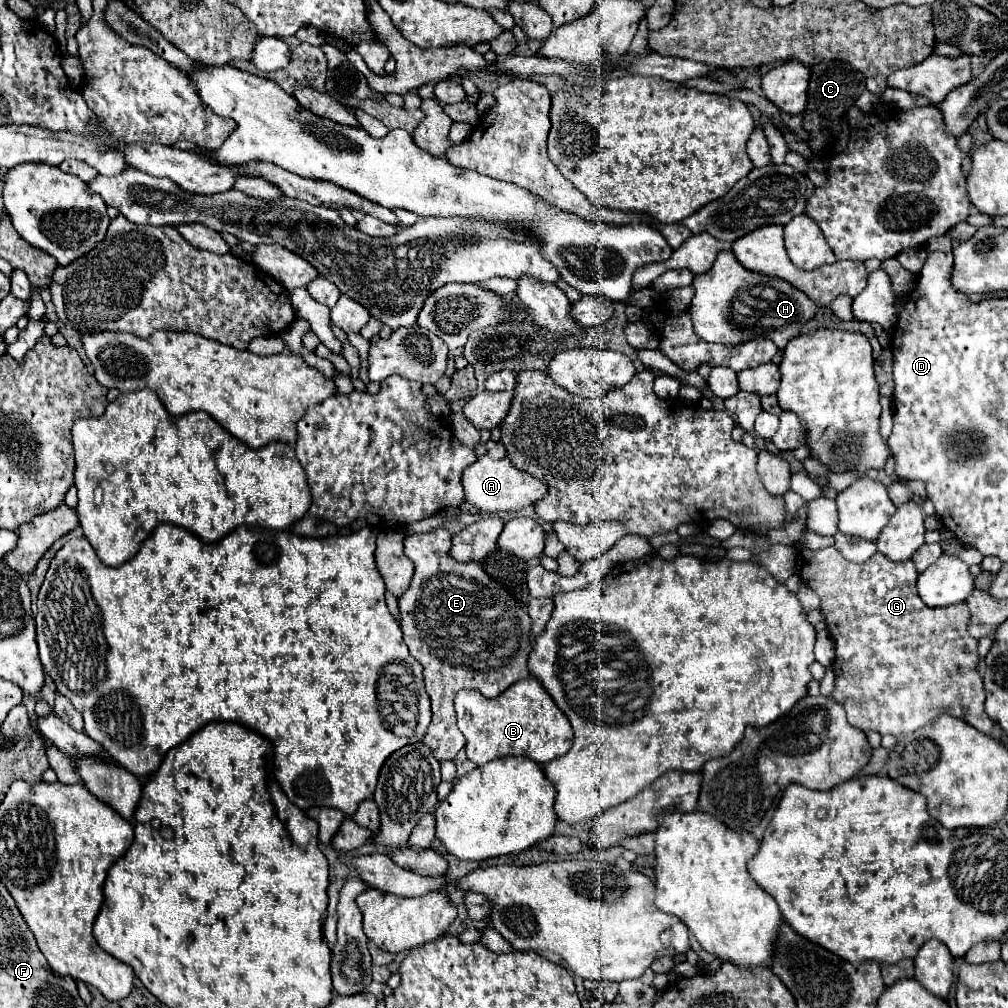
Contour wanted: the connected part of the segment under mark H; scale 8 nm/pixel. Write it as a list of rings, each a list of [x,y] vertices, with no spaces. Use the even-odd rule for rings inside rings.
[[[731,251],[719,253],[711,271],[697,275],[691,285],[695,295],[689,315],[695,333],[707,343],[723,343],[733,347],[757,337],[765,337],[783,349],[789,339],[801,333],[803,325],[811,321],[817,311],[815,303],[811,303],[805,293],[793,289],[785,281],[757,275],[741,267]]]

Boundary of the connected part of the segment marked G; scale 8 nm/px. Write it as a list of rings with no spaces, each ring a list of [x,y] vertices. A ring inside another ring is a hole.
[[[835,547],[819,551],[801,549],[797,575],[821,597],[821,613],[825,615],[827,629],[835,641],[833,669],[837,677],[833,699],[845,707],[851,725],[897,737],[913,733],[941,713],[947,713],[963,719],[981,733],[993,733],[997,725],[985,713],[983,677],[977,671],[979,641],[967,633],[967,603],[937,609],[927,607],[917,593],[917,571],[913,561],[895,563],[879,551],[865,563],[857,565],[843,559]]]

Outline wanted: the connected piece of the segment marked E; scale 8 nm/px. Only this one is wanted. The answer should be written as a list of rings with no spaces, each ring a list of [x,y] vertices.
[[[437,527],[427,533],[407,535],[403,545],[405,555],[415,563],[415,575],[409,589],[399,597],[399,611],[403,617],[401,629],[409,653],[423,665],[425,689],[431,697],[433,711],[433,719],[423,737],[423,743],[433,751],[433,757],[437,761],[447,761],[465,747],[465,739],[457,729],[453,711],[455,693],[459,689],[477,689],[487,697],[497,697],[515,681],[525,679],[529,675],[527,657],[533,649],[529,639],[531,619],[527,607],[513,599],[497,581],[493,581],[479,563],[457,563],[449,557],[451,533],[447,529]]]

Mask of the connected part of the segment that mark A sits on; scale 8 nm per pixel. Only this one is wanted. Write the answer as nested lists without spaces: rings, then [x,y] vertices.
[[[489,455],[479,457],[475,463],[467,467],[461,475],[461,483],[465,489],[465,501],[481,509],[483,513],[497,513],[497,511],[517,511],[523,507],[531,507],[547,493],[547,485],[523,471],[517,471],[507,457],[493,459]]]

